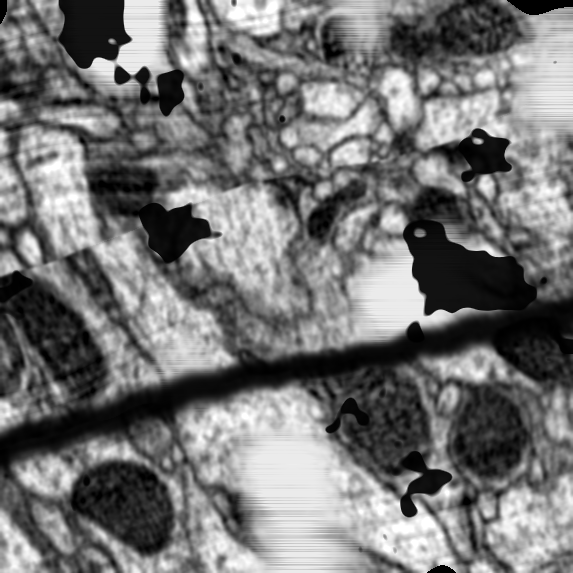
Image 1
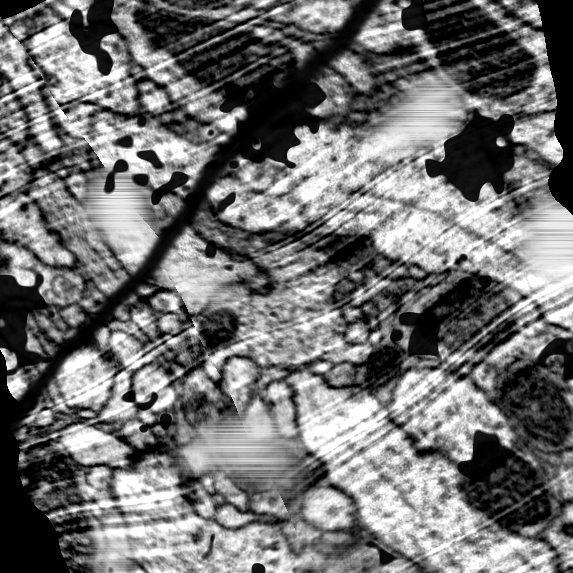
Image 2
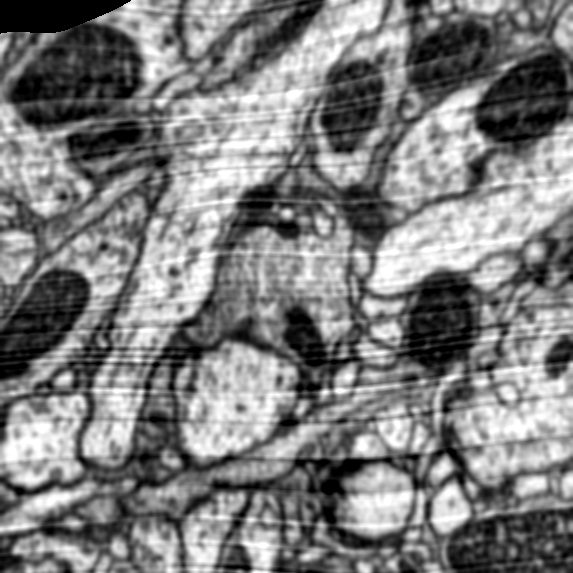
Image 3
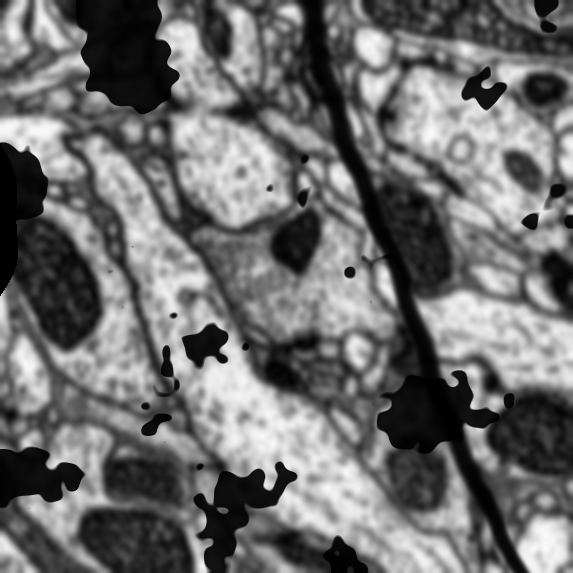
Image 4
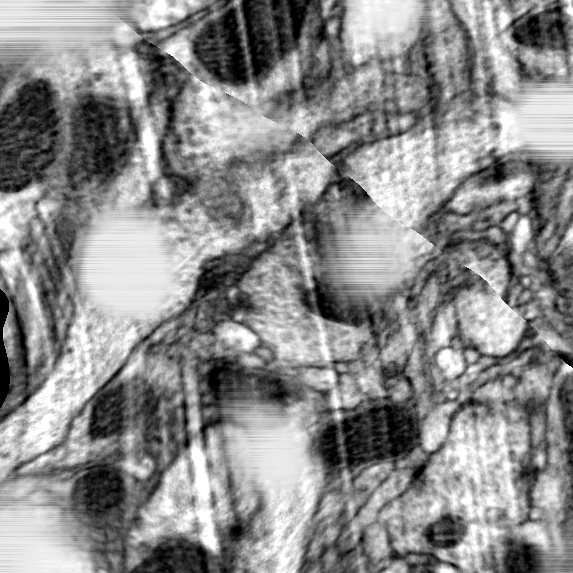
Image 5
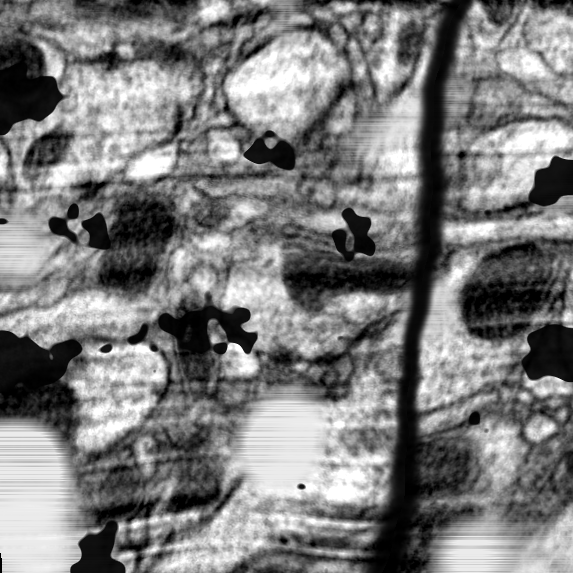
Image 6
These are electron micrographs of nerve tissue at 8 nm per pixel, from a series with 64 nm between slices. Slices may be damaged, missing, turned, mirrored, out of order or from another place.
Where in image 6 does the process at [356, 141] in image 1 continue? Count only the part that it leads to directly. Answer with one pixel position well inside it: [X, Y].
[224, 151]

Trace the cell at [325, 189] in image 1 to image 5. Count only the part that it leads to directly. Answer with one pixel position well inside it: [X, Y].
[391, 360]

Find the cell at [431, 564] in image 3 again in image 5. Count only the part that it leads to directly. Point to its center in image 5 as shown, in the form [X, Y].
[530, 310]

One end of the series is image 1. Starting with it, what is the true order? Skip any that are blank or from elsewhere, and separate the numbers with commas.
1, 2, 3, 4, 5, 6

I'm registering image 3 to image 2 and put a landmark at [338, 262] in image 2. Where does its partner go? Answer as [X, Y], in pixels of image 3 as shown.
[256, 224]

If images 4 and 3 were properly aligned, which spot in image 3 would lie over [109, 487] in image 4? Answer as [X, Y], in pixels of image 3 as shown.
[65, 145]

